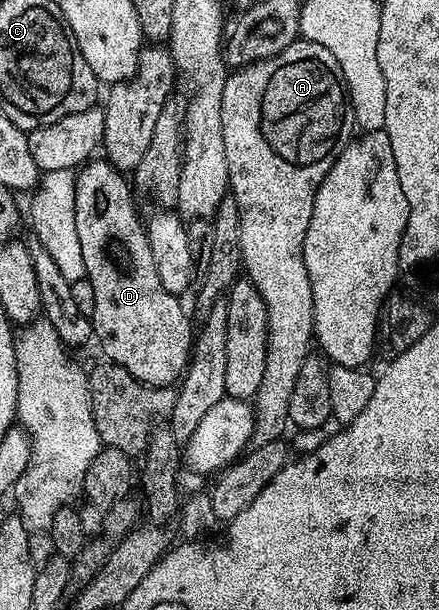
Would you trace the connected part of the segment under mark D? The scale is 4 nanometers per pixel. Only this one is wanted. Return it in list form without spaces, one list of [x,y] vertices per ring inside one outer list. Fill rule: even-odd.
[[[101,157],[84,164],[76,172],[75,224],[86,265],[85,273],[95,289],[95,309],[91,319],[92,322],[101,323],[102,341],[110,342],[109,347],[113,351],[105,355],[108,362],[127,369],[138,382],[144,383],[145,386],[153,388],[172,386],[180,380],[188,366],[195,331],[194,328],[189,328],[189,319],[181,308],[182,300],[176,295],[167,293],[167,289],[163,287],[163,281],[159,281],[147,227],[137,217],[133,195],[129,192],[129,183],[125,179],[128,178]],[[124,339],[130,339],[133,344],[126,351],[117,351]]]

